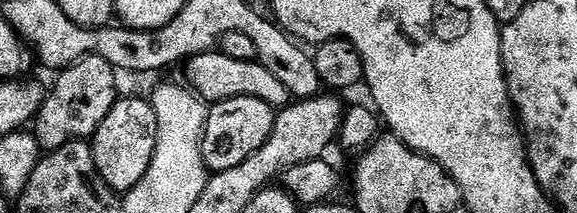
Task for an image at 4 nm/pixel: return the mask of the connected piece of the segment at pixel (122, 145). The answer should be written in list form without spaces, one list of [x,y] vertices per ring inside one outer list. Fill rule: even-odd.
[[[122,96],[114,103],[112,112],[104,116],[100,128],[94,133],[92,145],[98,174],[115,194],[125,196],[144,180],[144,172],[148,172],[156,152],[157,135],[158,121],[153,101]]]

